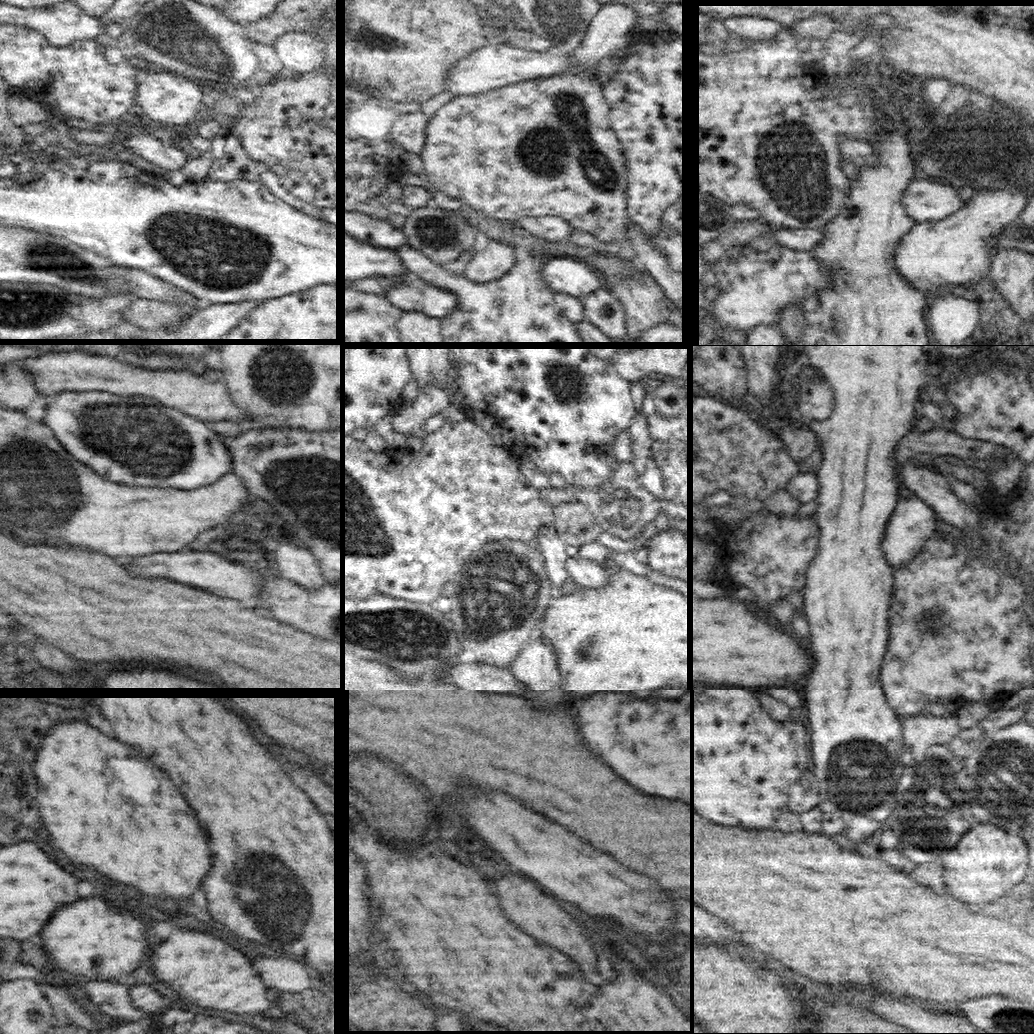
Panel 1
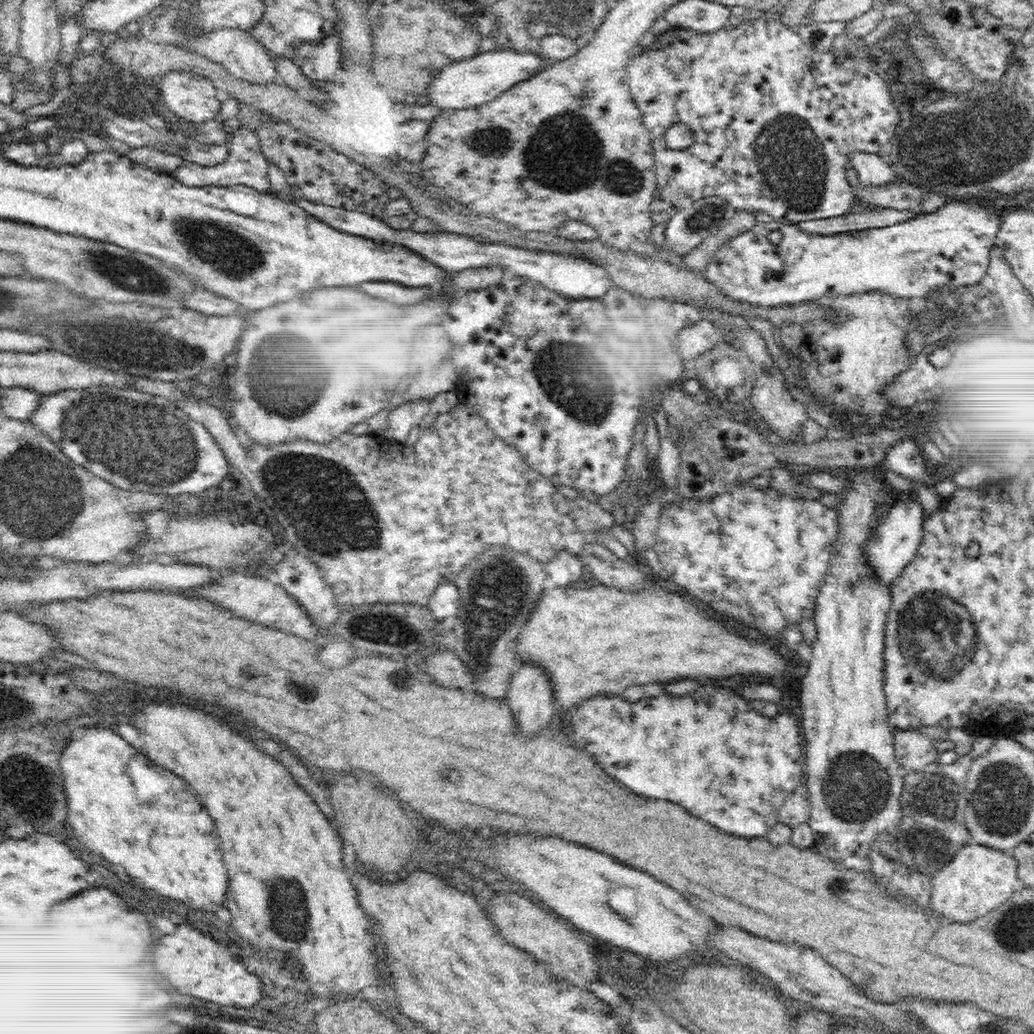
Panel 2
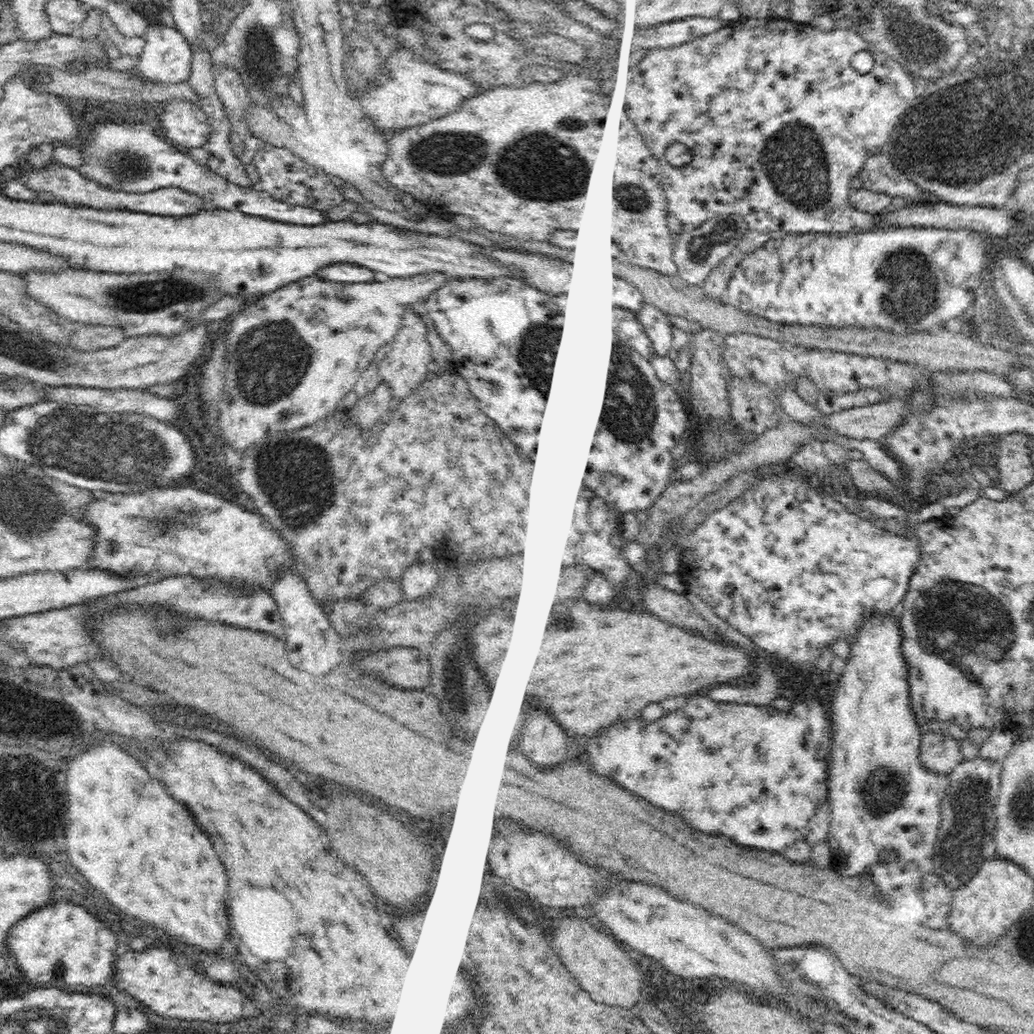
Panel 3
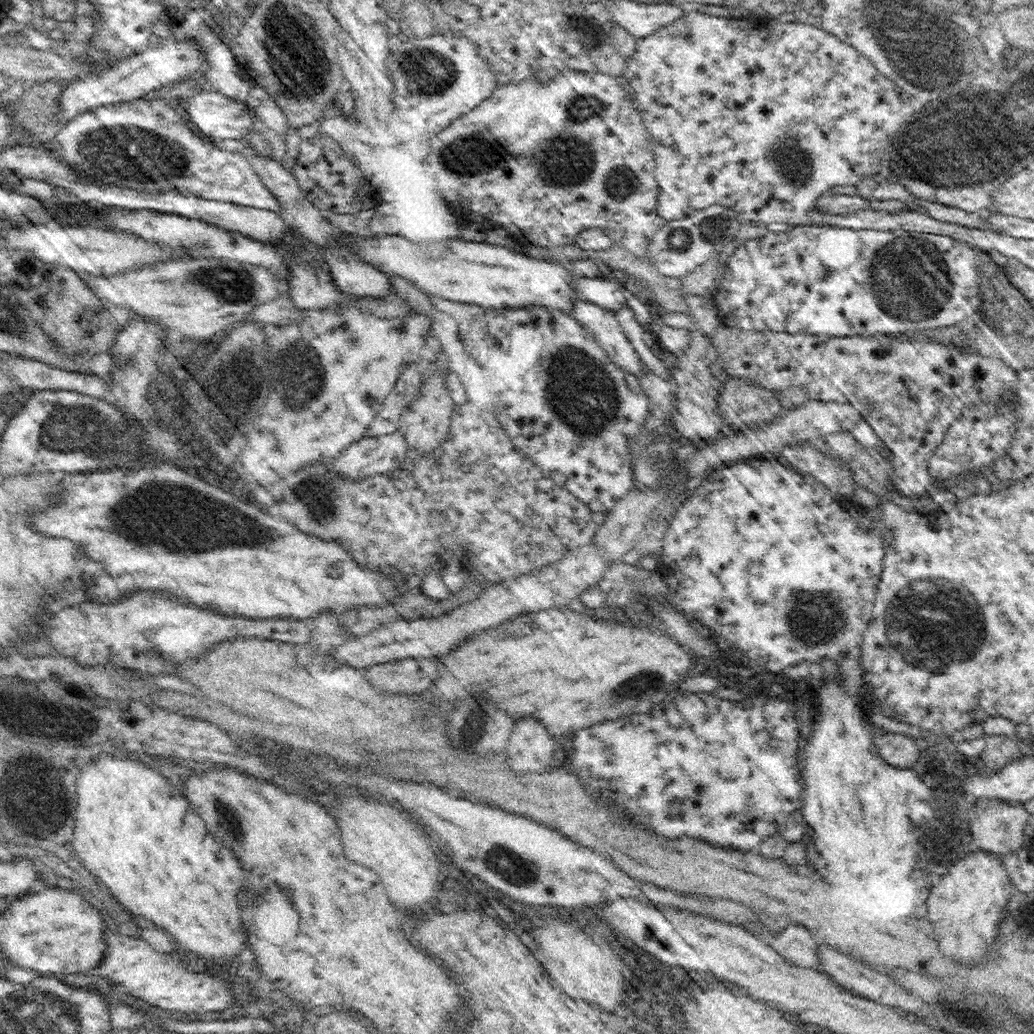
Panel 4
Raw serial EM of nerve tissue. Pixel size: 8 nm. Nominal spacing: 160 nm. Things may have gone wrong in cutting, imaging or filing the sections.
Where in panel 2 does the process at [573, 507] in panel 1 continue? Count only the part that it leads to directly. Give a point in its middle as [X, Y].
[592, 517]

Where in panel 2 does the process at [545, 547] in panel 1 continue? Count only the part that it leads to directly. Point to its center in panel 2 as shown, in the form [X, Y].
[566, 572]

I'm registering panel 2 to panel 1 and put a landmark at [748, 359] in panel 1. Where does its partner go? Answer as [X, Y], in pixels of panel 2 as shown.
[747, 350]

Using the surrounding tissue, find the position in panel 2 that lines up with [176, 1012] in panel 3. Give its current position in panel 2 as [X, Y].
[187, 996]

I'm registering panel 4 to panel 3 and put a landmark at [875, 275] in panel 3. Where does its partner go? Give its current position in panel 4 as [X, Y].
[878, 268]

